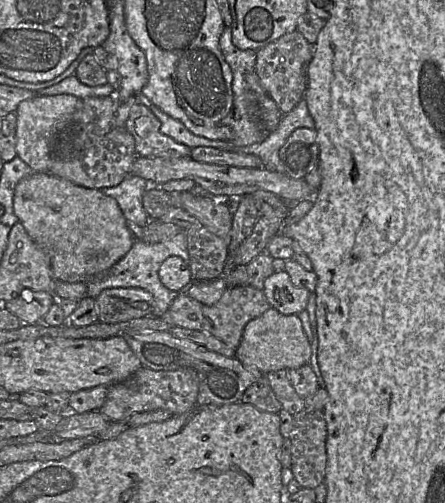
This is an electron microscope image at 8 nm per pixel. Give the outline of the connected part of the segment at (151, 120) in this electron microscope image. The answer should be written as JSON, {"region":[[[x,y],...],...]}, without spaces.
{"region":[[[145,99],[136,103],[126,121],[128,132],[134,137],[135,149],[139,157],[185,158],[191,148],[176,142],[160,132],[161,123],[150,109]]]}

